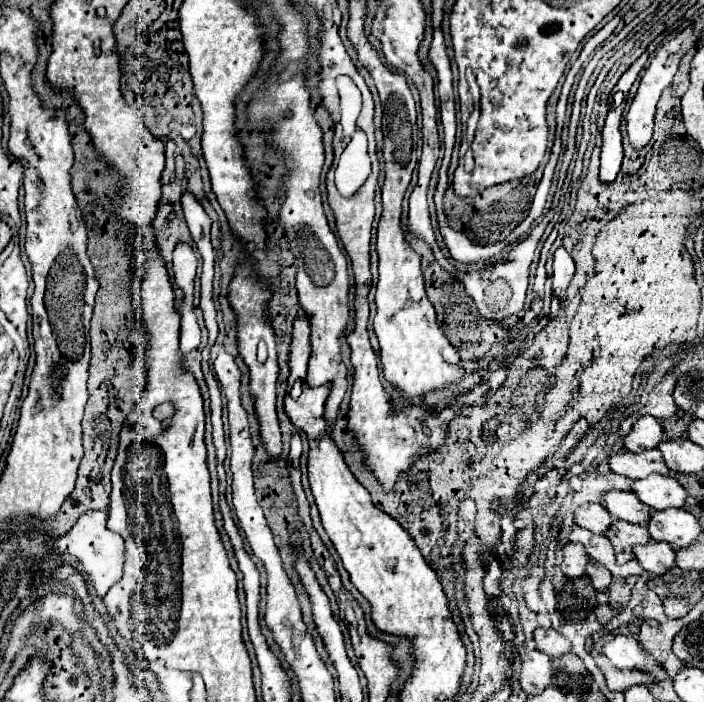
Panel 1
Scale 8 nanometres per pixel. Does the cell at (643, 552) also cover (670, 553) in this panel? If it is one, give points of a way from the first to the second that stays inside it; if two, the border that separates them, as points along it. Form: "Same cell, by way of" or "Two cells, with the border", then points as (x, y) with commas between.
Same cell, by way of (657, 552)

